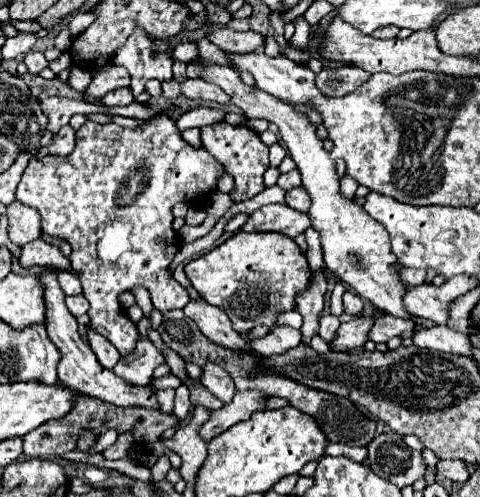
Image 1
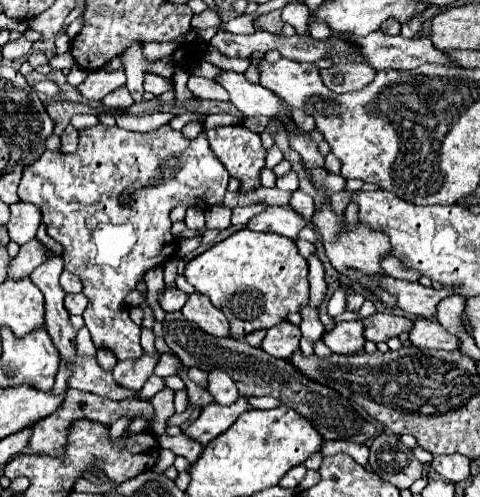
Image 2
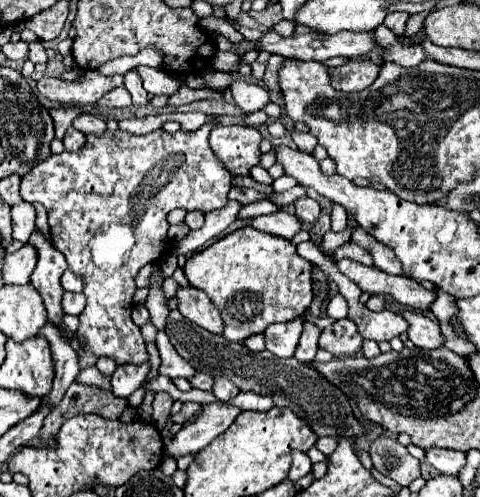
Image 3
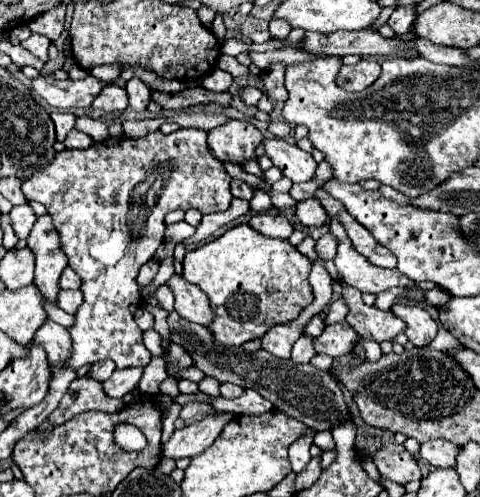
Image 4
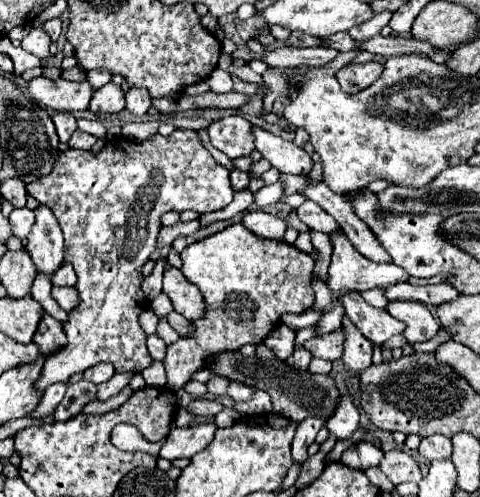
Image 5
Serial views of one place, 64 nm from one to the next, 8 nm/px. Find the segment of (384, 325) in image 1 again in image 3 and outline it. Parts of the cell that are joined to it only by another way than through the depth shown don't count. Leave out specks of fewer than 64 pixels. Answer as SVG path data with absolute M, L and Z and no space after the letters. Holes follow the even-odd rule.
M308 240L308 242L298 244L298 252L300 252L300 256L306 258L308 262L318 264L320 270L324 272L324 276L326 276L328 280L332 280L332 282L340 288L340 294L348 300L348 306L350 306L348 318L356 324L356 328L358 328L358 332L360 332L362 338L370 338L370 340L374 340L374 342L382 342L382 340L392 340L392 338L396 338L396 336L400 336L402 332L408 330L408 322L406 322L402 316L398 316L398 314L394 314L394 312L390 312L390 310L382 310L382 312L372 312L372 310L368 310L368 308L360 302L360 294L362 294L360 288L338 270L338 266L336 266L336 262L334 262L332 258L324 256L324 254L318 250L318 246L316 246L314 240Z

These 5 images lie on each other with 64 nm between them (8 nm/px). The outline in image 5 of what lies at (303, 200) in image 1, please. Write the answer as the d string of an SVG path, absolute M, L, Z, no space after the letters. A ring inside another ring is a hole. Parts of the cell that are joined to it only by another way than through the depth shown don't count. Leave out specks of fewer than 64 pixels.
M306 200L300 208L298 208L298 218L312 230L320 230L328 236L342 232L342 228L336 224L336 220L332 220L332 216L328 216L320 206L316 206L312 200Z

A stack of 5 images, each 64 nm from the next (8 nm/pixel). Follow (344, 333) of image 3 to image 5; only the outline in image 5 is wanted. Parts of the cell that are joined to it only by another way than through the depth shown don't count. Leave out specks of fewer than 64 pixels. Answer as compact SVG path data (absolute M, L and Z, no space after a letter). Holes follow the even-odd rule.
M340 330L320 336L320 338L310 338L304 342L304 348L308 348L308 352L316 358L322 360L338 360L342 356L342 342L344 342L344 334Z

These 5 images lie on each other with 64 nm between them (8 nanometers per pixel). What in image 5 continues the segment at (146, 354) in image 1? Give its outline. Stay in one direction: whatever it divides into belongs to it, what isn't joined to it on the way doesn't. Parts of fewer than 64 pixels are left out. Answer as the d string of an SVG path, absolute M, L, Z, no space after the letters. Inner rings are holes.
M114 374L108 382L104 382L104 384L98 386L98 396L96 396L96 400L102 400L102 402L104 402L104 400L120 394L120 390L122 390L126 384L130 384L130 376L132 376L132 374Z

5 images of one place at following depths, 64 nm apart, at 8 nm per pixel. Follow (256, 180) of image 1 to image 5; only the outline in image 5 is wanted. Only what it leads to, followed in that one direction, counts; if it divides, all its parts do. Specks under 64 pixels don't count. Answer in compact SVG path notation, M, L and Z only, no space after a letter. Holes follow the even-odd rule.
M226 116L208 126L210 142L222 150L228 158L248 156L254 150L254 138L250 134L250 122L242 116Z

